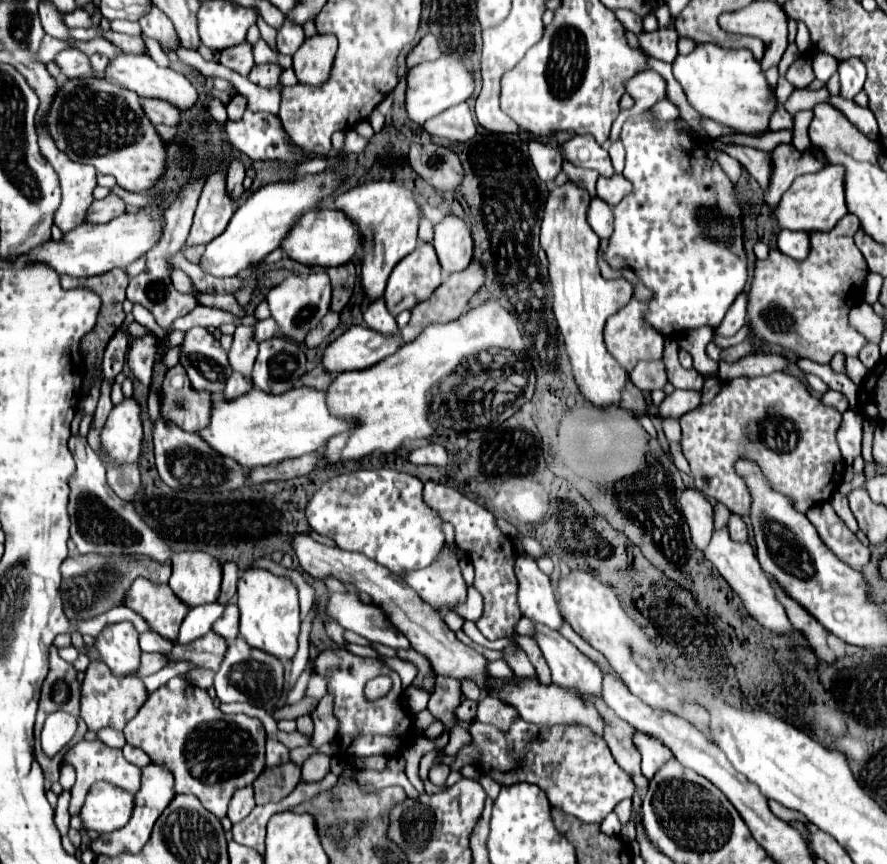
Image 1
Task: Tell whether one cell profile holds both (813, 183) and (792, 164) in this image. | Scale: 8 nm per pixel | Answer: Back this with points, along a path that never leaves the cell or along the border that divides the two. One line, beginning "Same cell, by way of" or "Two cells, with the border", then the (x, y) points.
Two cells, with the border (770, 207), (777, 206), (781, 196), (789, 190), (795, 178), (808, 173), (818, 172), (824, 169), (826, 164)

